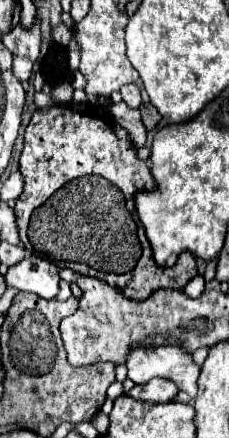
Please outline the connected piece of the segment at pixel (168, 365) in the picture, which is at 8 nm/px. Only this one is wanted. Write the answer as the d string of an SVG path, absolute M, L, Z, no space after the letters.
M166 345L166 347L140 347L130 351L128 361L128 379L134 383L146 383L154 377L172 379L180 391L186 391L190 397L196 397L200 367L192 361L192 355L184 347Z

